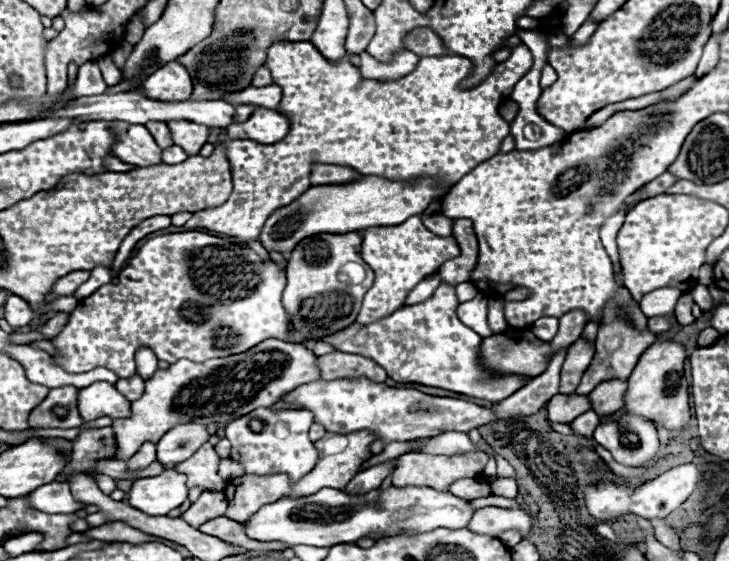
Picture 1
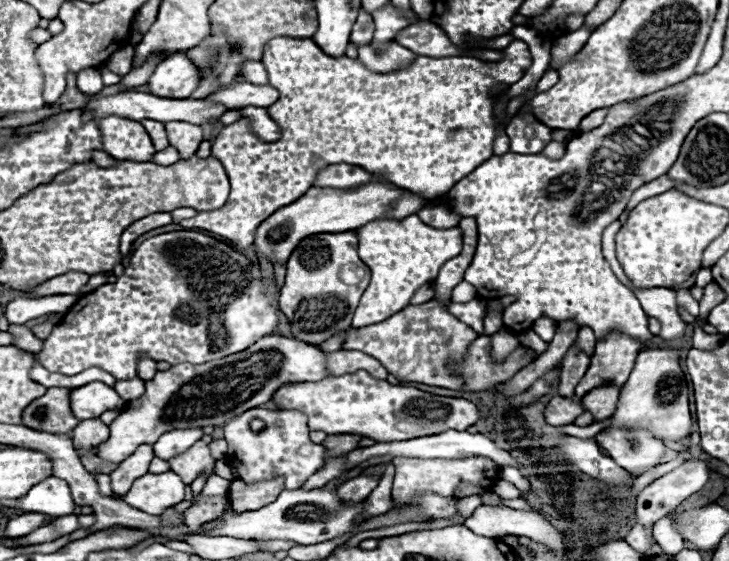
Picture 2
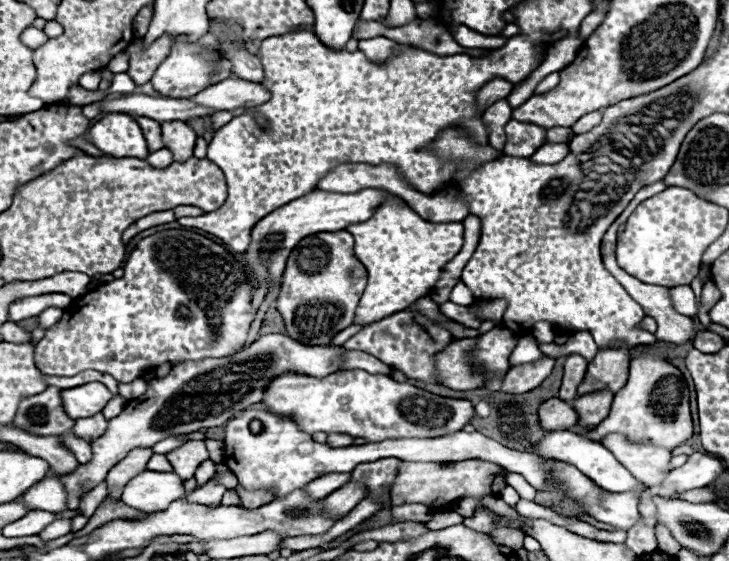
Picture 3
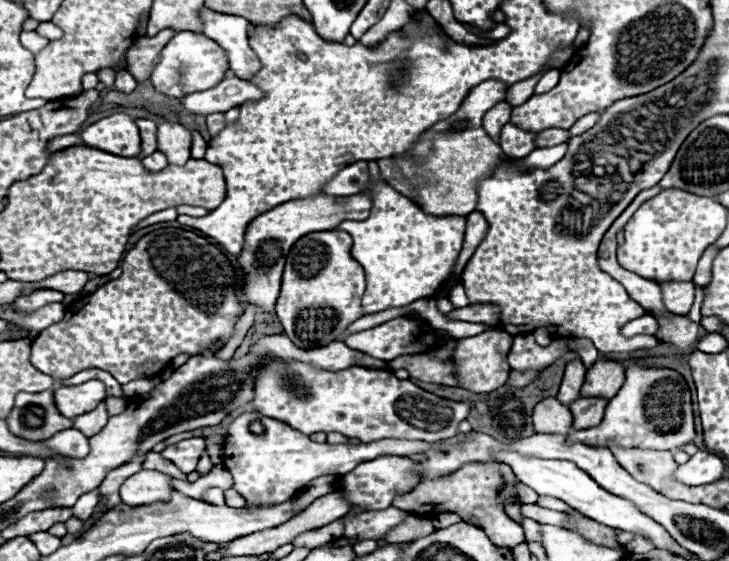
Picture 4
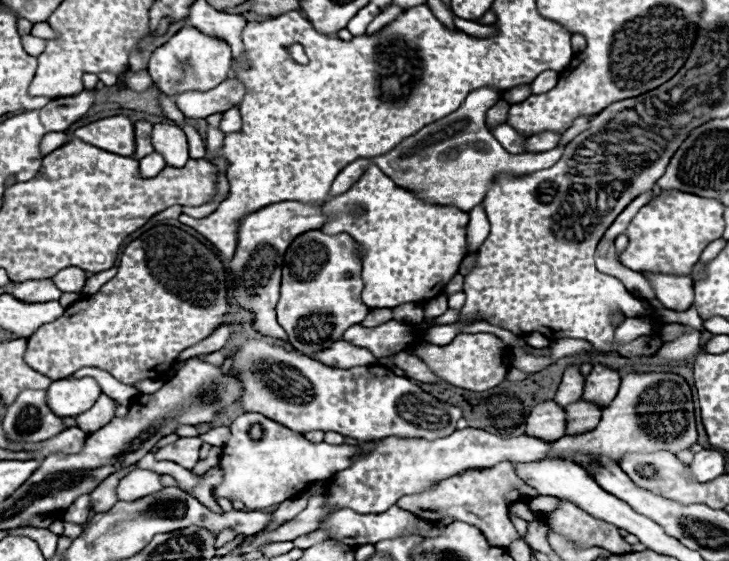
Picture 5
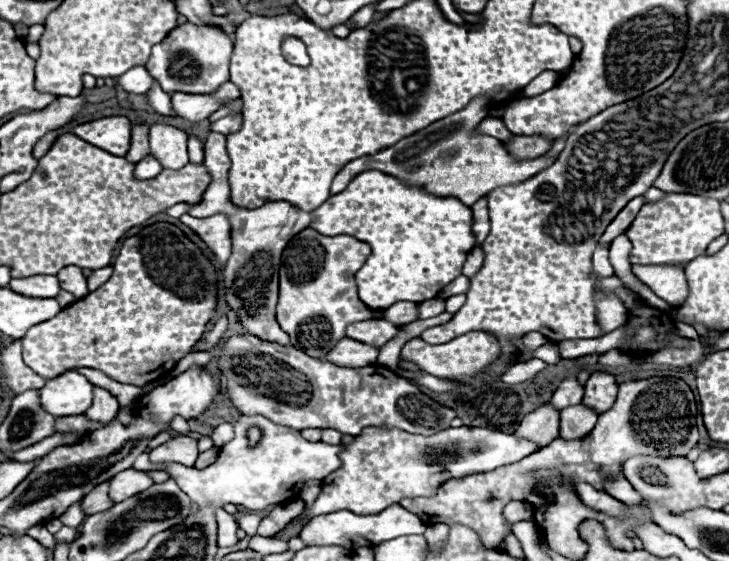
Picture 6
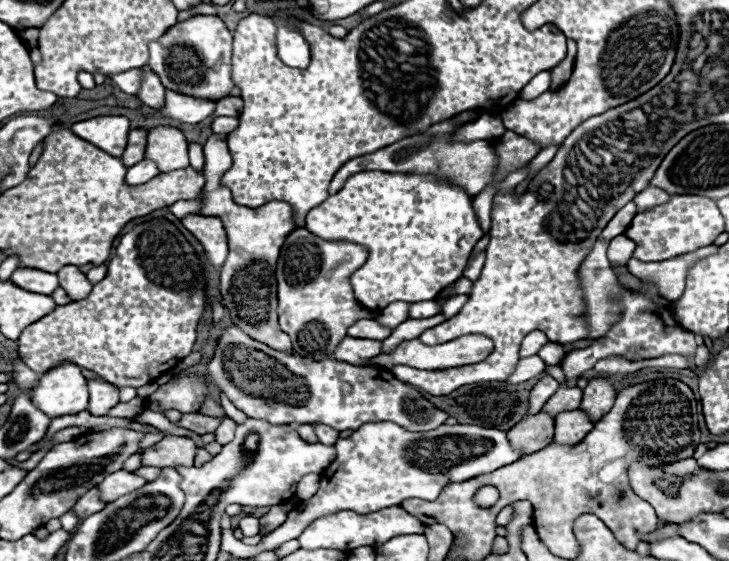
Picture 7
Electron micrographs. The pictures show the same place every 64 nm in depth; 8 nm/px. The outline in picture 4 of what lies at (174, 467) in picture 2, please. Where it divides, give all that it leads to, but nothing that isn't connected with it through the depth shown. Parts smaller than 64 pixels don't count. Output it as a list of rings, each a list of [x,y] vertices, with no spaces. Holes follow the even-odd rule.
[[[188,438],[188,440],[182,440],[178,444],[166,446],[160,454],[166,460],[174,462],[182,472],[190,474],[196,468],[196,464],[204,452],[204,446],[206,446],[206,442],[202,438]]]

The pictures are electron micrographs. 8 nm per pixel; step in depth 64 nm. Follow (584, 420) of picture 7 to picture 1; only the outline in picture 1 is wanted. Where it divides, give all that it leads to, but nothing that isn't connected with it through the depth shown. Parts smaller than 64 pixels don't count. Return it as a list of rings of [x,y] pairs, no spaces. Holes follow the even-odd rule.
[[[608,380],[608,382],[598,384],[588,394],[592,410],[598,416],[608,416],[608,414],[620,410],[624,404],[624,392],[626,392],[626,382],[622,382],[622,380]]]

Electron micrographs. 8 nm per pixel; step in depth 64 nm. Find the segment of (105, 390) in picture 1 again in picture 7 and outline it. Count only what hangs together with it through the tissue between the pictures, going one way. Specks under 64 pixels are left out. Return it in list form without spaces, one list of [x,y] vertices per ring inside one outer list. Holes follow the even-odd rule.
[[[62,362],[44,372],[30,390],[32,404],[50,418],[78,414],[88,408],[88,388],[82,370]]]

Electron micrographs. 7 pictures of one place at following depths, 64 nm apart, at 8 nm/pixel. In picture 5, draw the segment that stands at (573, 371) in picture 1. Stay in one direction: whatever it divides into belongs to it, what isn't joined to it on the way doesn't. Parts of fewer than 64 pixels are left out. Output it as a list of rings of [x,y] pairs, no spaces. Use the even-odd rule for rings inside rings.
[[[570,366],[564,372],[564,378],[562,378],[560,386],[558,386],[554,402],[564,408],[568,404],[574,404],[574,402],[582,400],[582,392],[584,392],[584,378],[582,378],[578,366]]]

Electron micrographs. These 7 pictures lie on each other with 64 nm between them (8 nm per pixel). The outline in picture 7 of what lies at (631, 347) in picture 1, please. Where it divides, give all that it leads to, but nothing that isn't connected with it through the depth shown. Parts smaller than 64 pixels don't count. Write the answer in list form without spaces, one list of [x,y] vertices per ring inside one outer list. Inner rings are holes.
[[[604,378],[598,380],[590,380],[588,386],[584,388],[584,398],[580,404],[580,410],[592,420],[598,422],[604,414],[610,412],[612,404],[614,404],[616,392],[612,388],[612,384]]]

